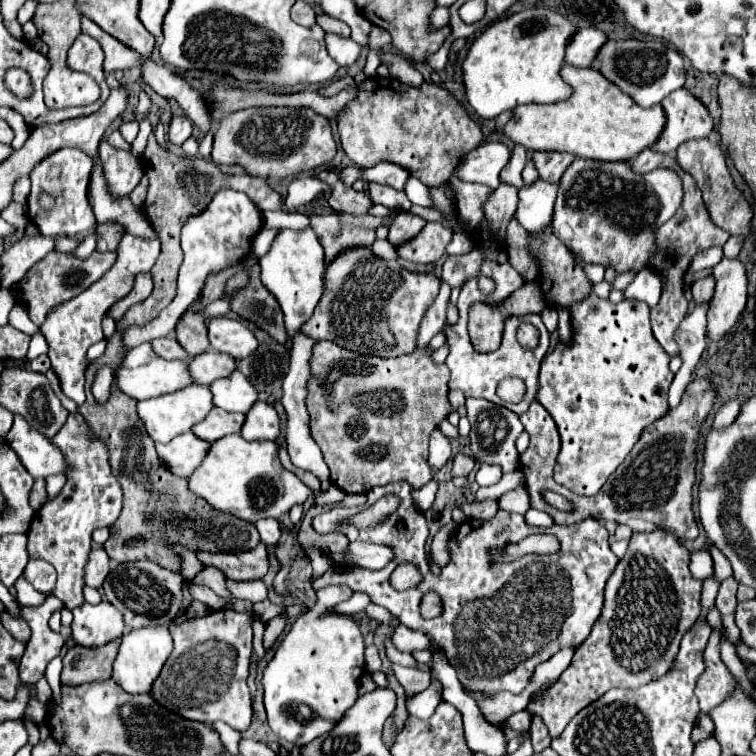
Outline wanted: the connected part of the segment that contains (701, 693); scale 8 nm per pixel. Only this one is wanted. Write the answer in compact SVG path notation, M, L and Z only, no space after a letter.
M714 629L703 653L706 668L698 683L698 701L702 713L710 713L714 707L718 707L734 687L732 673L720 659L720 639L722 633Z

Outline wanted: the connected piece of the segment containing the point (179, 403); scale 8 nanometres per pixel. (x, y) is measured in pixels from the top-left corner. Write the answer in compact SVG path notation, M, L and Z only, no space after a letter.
M190 385L188 389L182 389L180 393L170 393L170 395L164 395L164 397L138 401L140 419L144 421L144 425L148 429L148 435L158 443L168 443L176 435L182 435L182 433L190 431L196 423L200 423L210 413L212 407L214 407L212 393L206 385Z

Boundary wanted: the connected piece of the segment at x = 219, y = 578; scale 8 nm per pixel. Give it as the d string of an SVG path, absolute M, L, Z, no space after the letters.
M206 567L202 573L198 573L192 579L192 583L194 585L206 585L206 587L210 587L222 599L232 599L230 591L226 589L226 575L220 569L216 569L216 567Z

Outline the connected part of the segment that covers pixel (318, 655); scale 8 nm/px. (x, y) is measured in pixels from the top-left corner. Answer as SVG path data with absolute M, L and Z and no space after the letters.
M312 611L300 615L290 633L280 641L276 655L264 669L262 685L264 685L264 705L268 713L270 729L284 741L292 745L306 745L316 737L334 729L334 725L344 717L348 707L358 699L360 677L364 675L364 641L358 625L340 613L326 613L326 615L312 615Z

